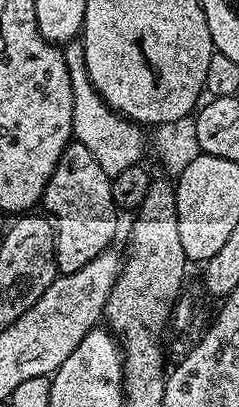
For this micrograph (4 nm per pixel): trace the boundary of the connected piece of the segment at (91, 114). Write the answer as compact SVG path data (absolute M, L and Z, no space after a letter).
M78 39L70 41L64 46L67 75L71 79L71 123L73 124L72 140L83 143L91 156L99 162L99 167L109 178L119 175L119 171L127 171L127 167L138 164L142 160L141 152L147 149L141 133L142 126L135 121L129 121L119 113L114 113L100 95L93 90L92 83L87 75L87 63L83 43Z

